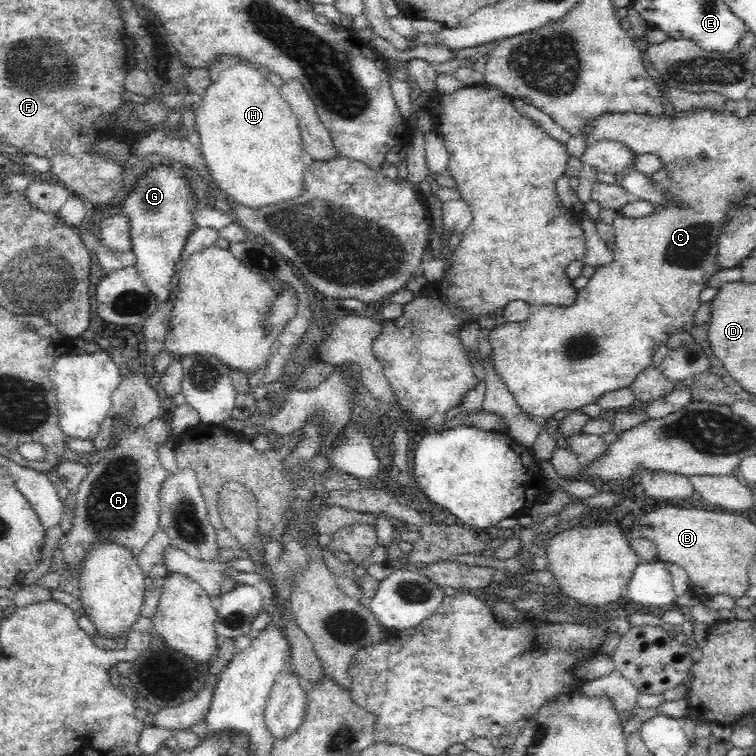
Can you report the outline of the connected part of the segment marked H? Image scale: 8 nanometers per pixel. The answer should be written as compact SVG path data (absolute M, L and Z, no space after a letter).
M236 64L223 70L218 82L208 86L203 95L200 108L194 110L198 116L197 134L205 166L218 188L237 204L255 210L300 196L305 188L303 176L307 167L302 161L305 149L301 130L289 104L265 74L258 74L254 66Z

